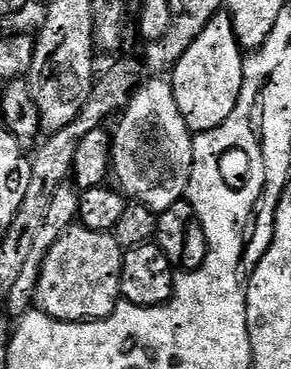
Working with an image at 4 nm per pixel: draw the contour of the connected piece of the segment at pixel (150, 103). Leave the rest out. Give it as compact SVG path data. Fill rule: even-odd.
M154 77L146 88L143 86L131 98L129 107L121 116L118 152L114 155L121 190L131 200L155 213L165 213L187 198L195 164L196 139L178 107L175 84L165 83L162 79L165 78Z

